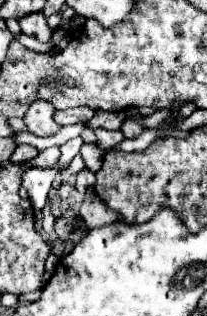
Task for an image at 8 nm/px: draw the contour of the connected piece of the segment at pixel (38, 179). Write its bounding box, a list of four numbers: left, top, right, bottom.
[22,171,58,211]

